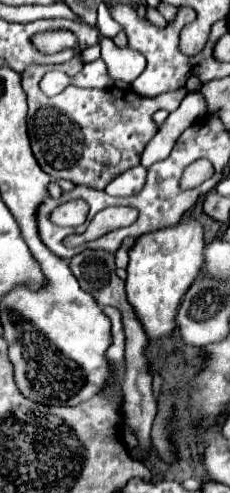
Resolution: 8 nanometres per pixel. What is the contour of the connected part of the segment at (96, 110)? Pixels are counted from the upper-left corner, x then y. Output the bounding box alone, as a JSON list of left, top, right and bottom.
[21,56,188,190]

